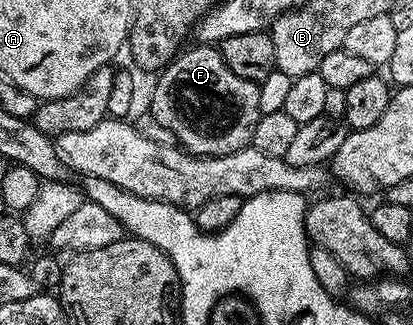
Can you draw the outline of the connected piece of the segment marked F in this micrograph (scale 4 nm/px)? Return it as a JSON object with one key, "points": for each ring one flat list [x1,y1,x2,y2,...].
{"points":[[193,44,188,48,182,49,178,53,177,57,165,67,164,70,160,71,159,77,161,78,157,82,157,87,153,90,153,99,147,104,148,109,152,111,155,119,159,120,160,124,163,124,168,131,173,132,177,137,178,143,188,153,195,154,203,158,214,158,215,156,223,156,224,154,230,154,236,150,246,149,253,141,253,133,255,132,255,124,259,124,262,112,259,108,259,85,258,83,252,82,251,80,243,80,243,76,235,76,235,72,231,72,231,68,227,68,227,64,223,60,220,49,213,44]]}

